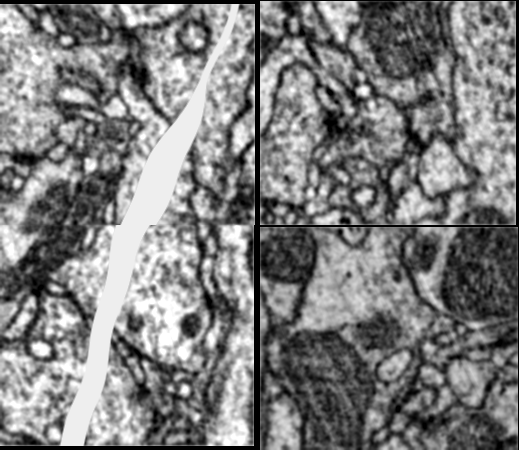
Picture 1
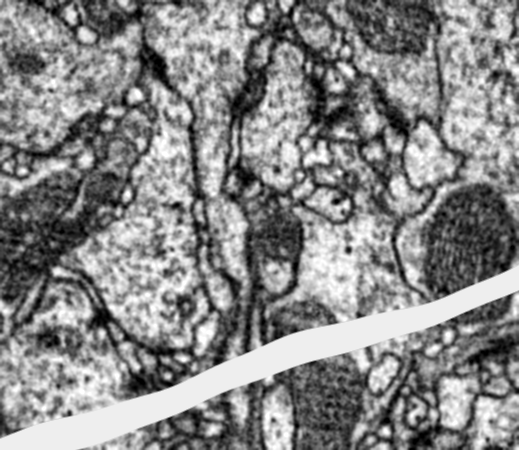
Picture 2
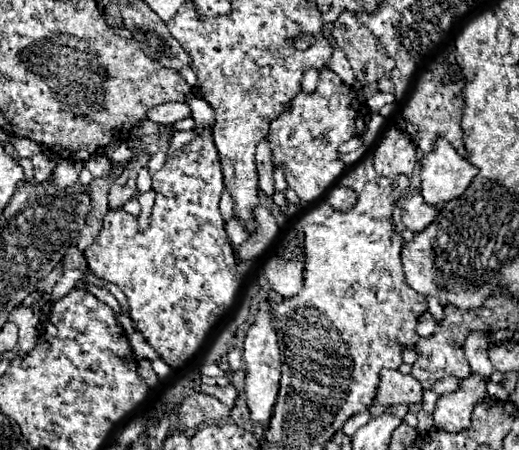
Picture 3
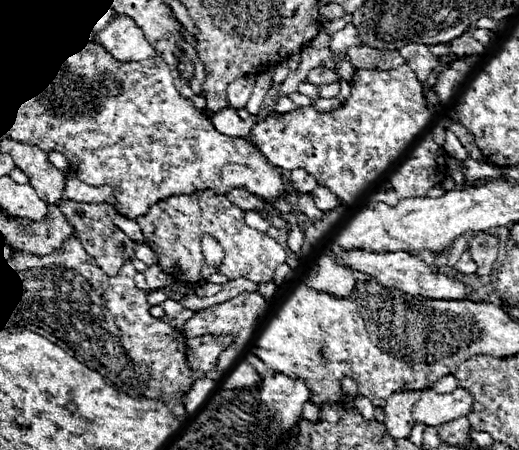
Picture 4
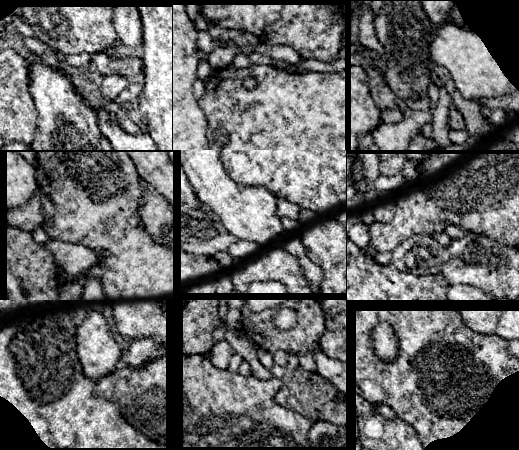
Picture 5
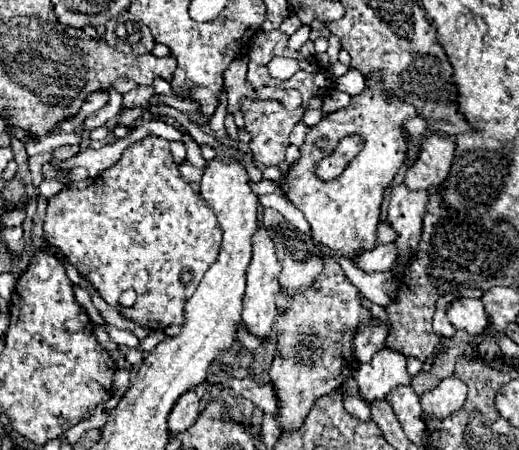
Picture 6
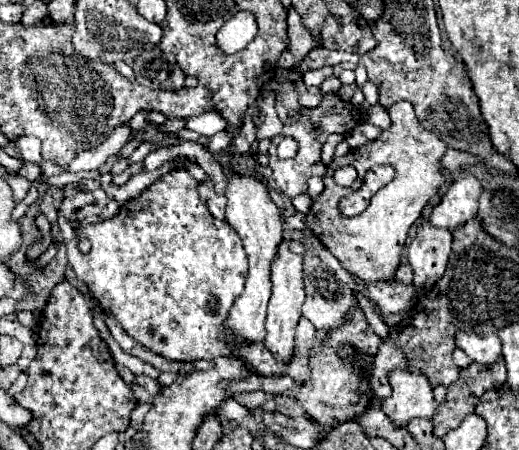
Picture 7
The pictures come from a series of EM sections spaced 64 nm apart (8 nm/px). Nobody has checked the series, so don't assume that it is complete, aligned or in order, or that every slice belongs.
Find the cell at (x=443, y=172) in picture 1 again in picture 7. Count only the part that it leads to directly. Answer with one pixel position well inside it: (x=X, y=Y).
(x=460, y=205)

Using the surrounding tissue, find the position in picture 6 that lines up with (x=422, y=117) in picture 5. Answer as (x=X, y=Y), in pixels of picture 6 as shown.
(x=25, y=165)

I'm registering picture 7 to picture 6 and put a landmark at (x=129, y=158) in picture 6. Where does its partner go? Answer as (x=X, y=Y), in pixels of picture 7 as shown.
(x=152, y=190)

